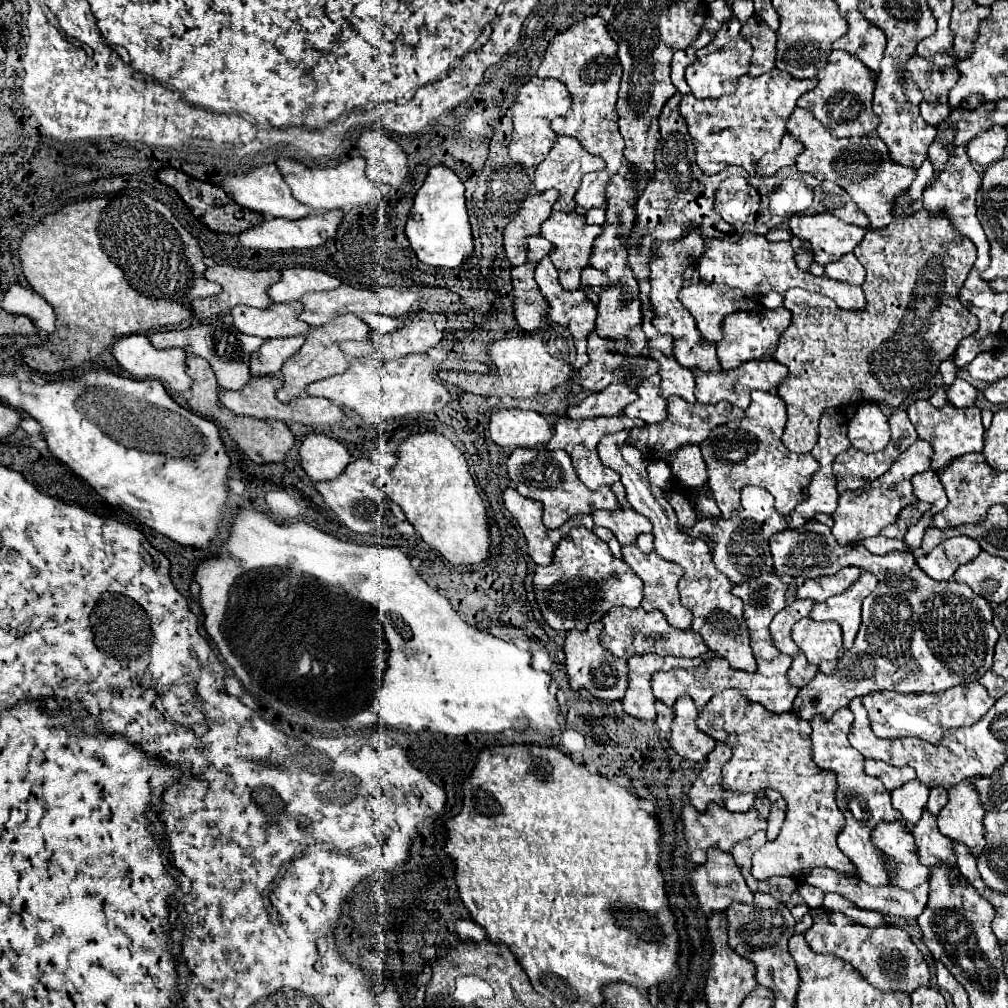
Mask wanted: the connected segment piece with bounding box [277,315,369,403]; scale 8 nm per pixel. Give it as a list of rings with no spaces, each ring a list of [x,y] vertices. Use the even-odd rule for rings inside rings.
[[[341,315],[341,317],[333,319],[331,323],[327,323],[325,327],[311,329],[301,351],[293,359],[289,359],[289,363],[285,363],[285,367],[281,369],[283,371],[283,387],[277,391],[277,397],[281,399],[281,403],[291,403],[297,397],[305,395],[305,389],[309,383],[315,383],[319,379],[347,371],[349,361],[347,361],[345,353],[341,351],[341,343],[347,339],[355,339],[355,341],[369,339],[369,325],[363,323],[355,315]]]

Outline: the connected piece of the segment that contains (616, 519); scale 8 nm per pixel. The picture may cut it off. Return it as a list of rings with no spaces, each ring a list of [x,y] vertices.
[[[617,481],[617,483],[611,485],[611,489],[613,489],[613,493],[617,495],[617,499],[621,503],[621,511],[611,513],[611,517],[609,517],[609,511],[595,511],[593,513],[595,525],[611,529],[621,545],[633,545],[635,537],[639,533],[651,533],[653,525],[649,523],[649,519],[645,519],[643,515],[633,511],[633,507],[629,507],[623,483]]]

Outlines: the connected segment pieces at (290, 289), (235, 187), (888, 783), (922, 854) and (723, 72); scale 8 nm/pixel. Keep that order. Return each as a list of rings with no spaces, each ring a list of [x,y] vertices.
[[[293,267],[285,269],[281,273],[281,281],[275,283],[269,289],[269,297],[275,303],[291,303],[291,301],[301,301],[303,295],[313,293],[313,291],[331,291],[341,285],[337,277],[331,277],[323,271],[307,269],[307,267]]]
[[[263,165],[259,169],[253,169],[245,175],[239,177],[229,177],[223,181],[223,185],[229,189],[231,197],[241,205],[247,207],[251,211],[257,211],[261,215],[271,215],[271,217],[283,217],[283,219],[303,219],[309,217],[313,213],[313,209],[309,205],[299,203],[297,199],[293,199],[289,185],[285,183],[283,175],[277,171],[275,165]]]
[[[865,761],[865,773],[879,777],[887,791],[893,791],[895,787],[916,778],[916,773],[911,767],[893,767],[881,761]]]
[[[925,807],[921,811],[921,819],[915,823],[915,827],[911,831],[915,837],[915,843],[917,843],[917,855],[919,855],[921,863],[927,867],[931,867],[933,863],[939,863],[939,861],[949,863],[949,867],[957,867],[951,841],[939,831],[935,821],[937,821],[937,817],[933,813],[929,813]]]
[[[737,37],[735,41],[727,43],[721,51],[699,57],[685,71],[685,79],[687,79],[687,85],[691,87],[691,93],[697,95],[699,99],[707,99],[707,97],[717,99],[717,97],[723,97],[723,95],[731,95],[737,89],[737,79],[749,73],[751,53],[753,53],[753,47],[745,39]]]

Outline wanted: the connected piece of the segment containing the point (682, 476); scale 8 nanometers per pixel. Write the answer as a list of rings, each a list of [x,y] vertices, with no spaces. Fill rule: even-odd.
[[[685,447],[685,451],[677,451],[677,455],[671,455],[667,463],[671,465],[673,477],[685,487],[697,487],[707,481],[705,463],[701,459],[699,447]]]

